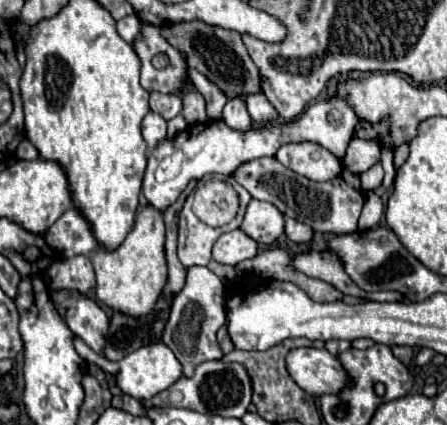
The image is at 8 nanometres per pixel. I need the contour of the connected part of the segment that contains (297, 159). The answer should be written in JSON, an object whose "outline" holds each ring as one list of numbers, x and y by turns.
{"outline":[[284,143,276,151,276,159,312,181,330,181,344,169,340,159,318,143]]}

